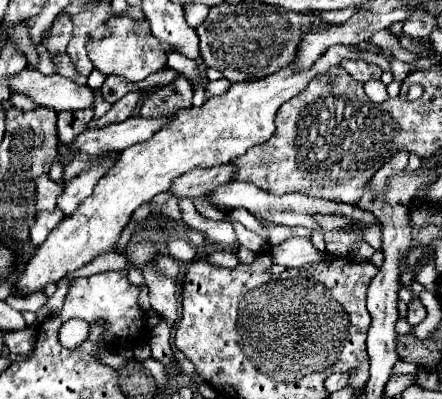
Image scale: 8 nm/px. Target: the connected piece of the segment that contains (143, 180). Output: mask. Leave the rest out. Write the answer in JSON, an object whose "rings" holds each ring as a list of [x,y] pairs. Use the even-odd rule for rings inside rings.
{"rings":[[[328,48],[328,52],[308,72],[294,74],[292,66],[288,66],[260,80],[236,82],[228,88],[226,94],[206,100],[200,108],[188,108],[170,116],[168,124],[160,128],[152,138],[120,152],[120,158],[100,178],[100,182],[94,186],[94,192],[76,208],[76,212],[64,216],[60,224],[56,224],[48,240],[38,248],[36,256],[18,274],[16,286],[24,294],[38,292],[46,284],[58,282],[70,270],[78,270],[80,266],[88,264],[98,254],[110,252],[118,242],[122,228],[130,222],[130,216],[138,206],[152,200],[156,194],[166,192],[176,176],[182,176],[192,168],[228,164],[234,158],[242,156],[248,148],[266,142],[274,134],[274,116],[278,108],[300,94],[312,76],[320,76],[328,72],[328,68],[342,66],[344,58],[356,60],[356,48]]]}

